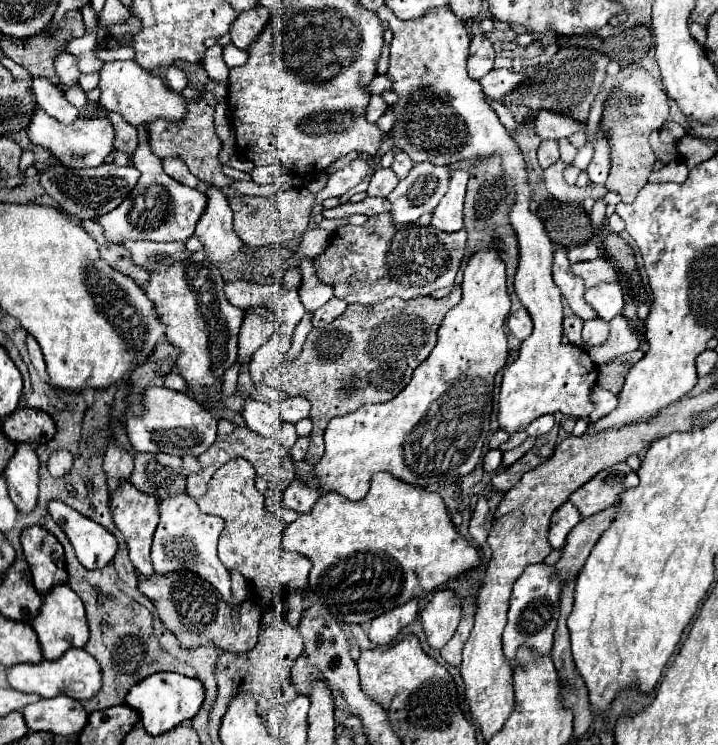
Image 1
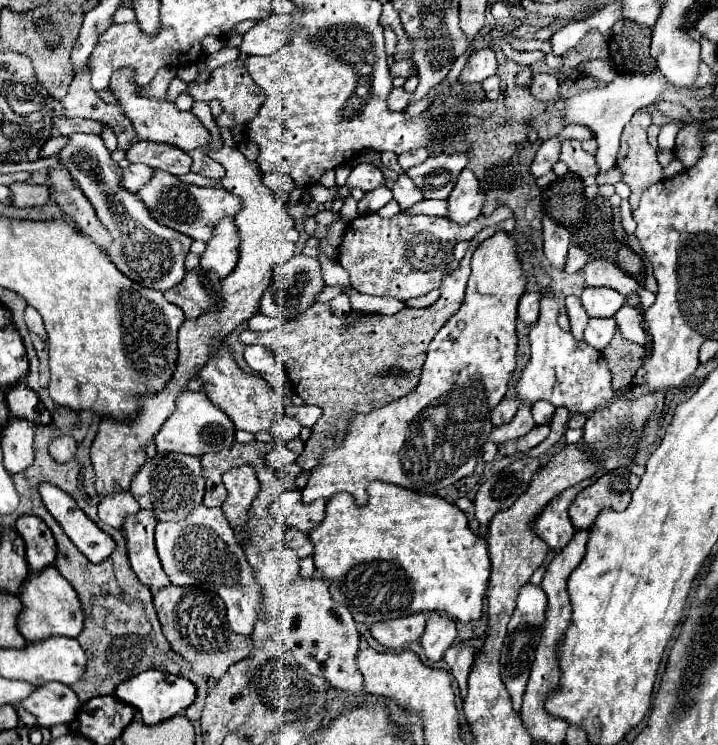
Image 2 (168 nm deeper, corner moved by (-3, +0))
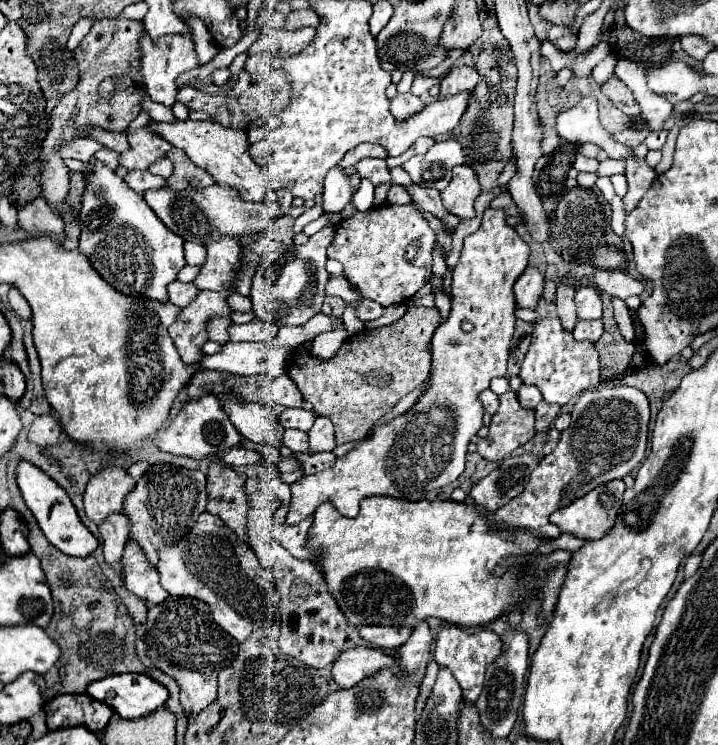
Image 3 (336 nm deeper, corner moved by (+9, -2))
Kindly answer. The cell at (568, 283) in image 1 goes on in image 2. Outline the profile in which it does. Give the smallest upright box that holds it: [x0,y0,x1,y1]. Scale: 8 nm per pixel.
[542,213,570,269]

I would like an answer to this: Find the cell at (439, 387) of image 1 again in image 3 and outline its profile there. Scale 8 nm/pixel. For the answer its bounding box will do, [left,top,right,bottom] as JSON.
[288,207,530,523]

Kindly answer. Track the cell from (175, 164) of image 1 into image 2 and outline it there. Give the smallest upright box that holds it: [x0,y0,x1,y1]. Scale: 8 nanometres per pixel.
[126,141,190,175]

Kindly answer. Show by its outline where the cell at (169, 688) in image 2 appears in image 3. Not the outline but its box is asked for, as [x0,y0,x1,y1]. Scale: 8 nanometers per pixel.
[88,673,168,719]

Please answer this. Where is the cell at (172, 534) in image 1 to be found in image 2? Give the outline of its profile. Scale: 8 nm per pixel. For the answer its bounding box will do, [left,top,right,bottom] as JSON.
[156,505,262,635]

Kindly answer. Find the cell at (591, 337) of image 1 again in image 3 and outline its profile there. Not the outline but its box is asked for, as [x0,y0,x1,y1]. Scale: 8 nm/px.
[574,319,602,343]

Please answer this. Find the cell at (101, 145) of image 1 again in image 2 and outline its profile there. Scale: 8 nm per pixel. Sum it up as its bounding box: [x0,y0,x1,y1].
[58,133,192,291]

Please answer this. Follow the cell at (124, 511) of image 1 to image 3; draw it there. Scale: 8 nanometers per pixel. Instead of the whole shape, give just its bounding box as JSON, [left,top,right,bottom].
[122,539,168,605]

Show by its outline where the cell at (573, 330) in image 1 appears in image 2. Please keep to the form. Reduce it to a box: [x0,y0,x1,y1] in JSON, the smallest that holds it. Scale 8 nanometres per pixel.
[566,295,590,339]

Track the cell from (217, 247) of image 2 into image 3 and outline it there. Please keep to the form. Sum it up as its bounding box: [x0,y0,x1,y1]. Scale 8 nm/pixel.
[194,235,240,291]

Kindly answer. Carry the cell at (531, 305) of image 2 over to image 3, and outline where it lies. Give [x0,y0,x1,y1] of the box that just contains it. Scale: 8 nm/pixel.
[514,267,544,309]

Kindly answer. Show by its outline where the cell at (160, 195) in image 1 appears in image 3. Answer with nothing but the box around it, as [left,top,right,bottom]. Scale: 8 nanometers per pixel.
[142,185,282,243]

